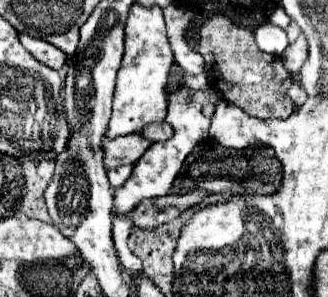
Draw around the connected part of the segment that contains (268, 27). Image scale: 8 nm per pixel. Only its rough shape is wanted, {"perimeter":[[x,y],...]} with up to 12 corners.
{"perimeter":[[264,22],[256,28],[262,52],[282,56],[288,36],[276,24]]}

